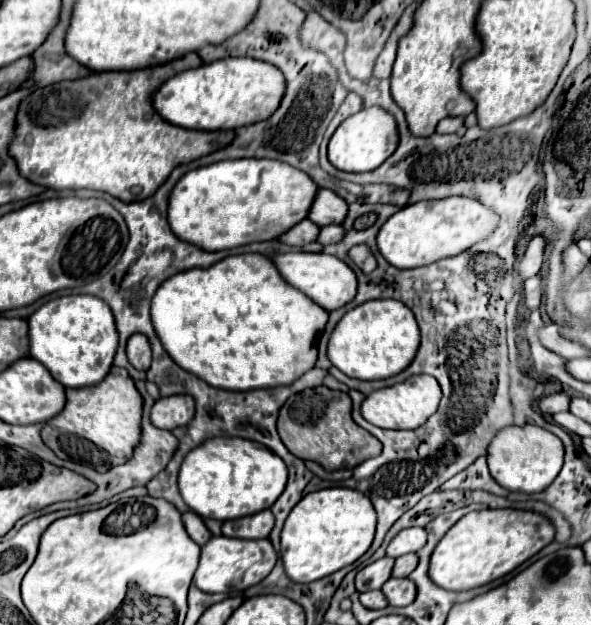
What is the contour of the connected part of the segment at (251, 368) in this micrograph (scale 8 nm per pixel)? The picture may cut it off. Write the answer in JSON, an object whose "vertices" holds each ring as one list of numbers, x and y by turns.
{"vertices":[[260,253,228,255,216,265,172,275,154,293,150,315,162,347,176,365,212,387,230,391,278,387,296,381,314,367,318,357,316,341,328,321,328,311,288,285,276,271,274,263]]}

